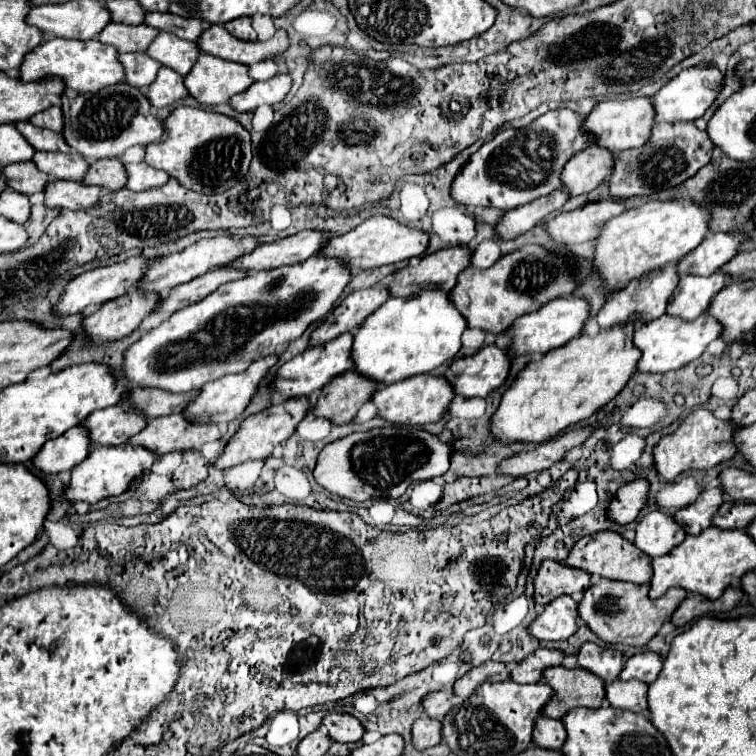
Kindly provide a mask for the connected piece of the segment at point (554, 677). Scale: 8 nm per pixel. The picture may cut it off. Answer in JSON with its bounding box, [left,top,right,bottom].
[543,667,605,719]

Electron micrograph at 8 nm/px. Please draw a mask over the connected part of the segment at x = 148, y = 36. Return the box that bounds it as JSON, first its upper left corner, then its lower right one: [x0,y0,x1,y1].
[99,23,159,53]

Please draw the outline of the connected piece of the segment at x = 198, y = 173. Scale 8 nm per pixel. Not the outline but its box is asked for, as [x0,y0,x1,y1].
[145,107,251,195]

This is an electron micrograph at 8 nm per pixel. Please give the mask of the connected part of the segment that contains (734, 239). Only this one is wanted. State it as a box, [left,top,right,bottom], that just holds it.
[677,233,743,275]

